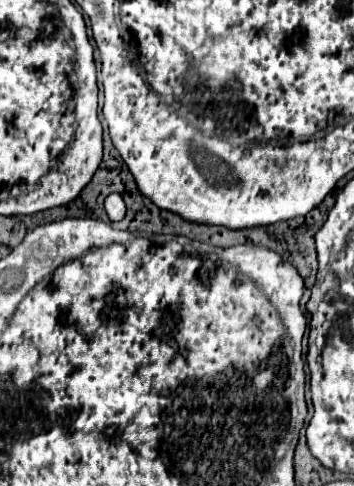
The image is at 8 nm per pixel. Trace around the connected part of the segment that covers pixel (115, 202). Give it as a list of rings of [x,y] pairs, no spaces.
[[[112,193],[106,197],[106,213],[110,221],[122,221],[126,215],[126,205],[120,193]]]

